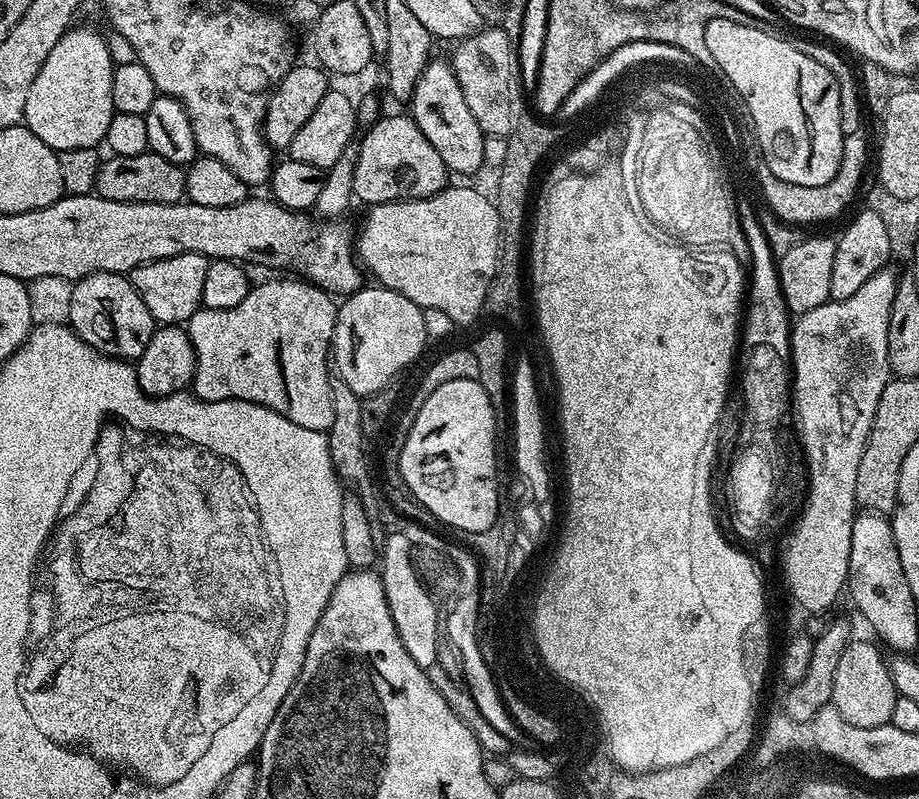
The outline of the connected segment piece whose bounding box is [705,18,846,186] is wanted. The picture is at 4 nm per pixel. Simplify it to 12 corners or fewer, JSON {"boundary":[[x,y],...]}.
{"boundary":[[714,18],[762,162],[821,186],[842,160],[839,84],[792,40]]}

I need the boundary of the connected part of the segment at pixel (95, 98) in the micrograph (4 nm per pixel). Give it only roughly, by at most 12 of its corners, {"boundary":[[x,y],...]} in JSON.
{"boundary":[[105,33],[46,54],[23,123],[56,153],[96,148],[114,115]]}

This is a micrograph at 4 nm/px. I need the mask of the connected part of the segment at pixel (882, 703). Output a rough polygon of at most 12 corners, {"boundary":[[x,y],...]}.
{"boundary":[[853,639],[834,673],[832,705],[850,726],[891,721],[886,656]]}

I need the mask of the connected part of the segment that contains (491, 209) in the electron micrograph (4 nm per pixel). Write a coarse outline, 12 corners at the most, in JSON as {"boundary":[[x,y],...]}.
{"boundary":[[449,186],[367,209],[381,288],[453,325],[482,316],[498,210]]}

